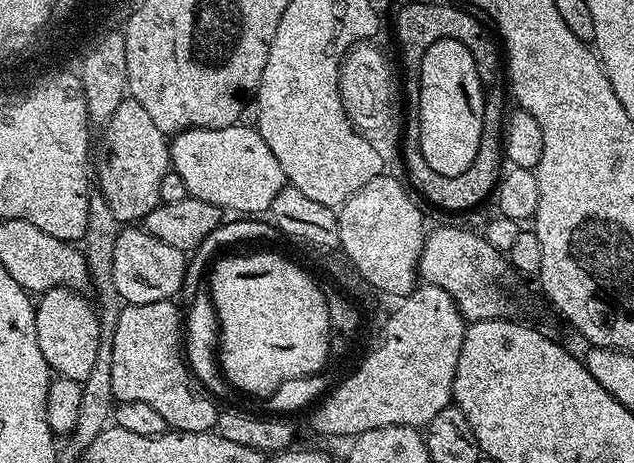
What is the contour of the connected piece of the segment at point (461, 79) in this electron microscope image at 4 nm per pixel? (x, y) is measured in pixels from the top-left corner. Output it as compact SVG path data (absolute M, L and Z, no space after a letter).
M459 40L430 42L419 80L419 144L421 160L444 178L454 178L475 160L483 136L487 90L471 52Z

